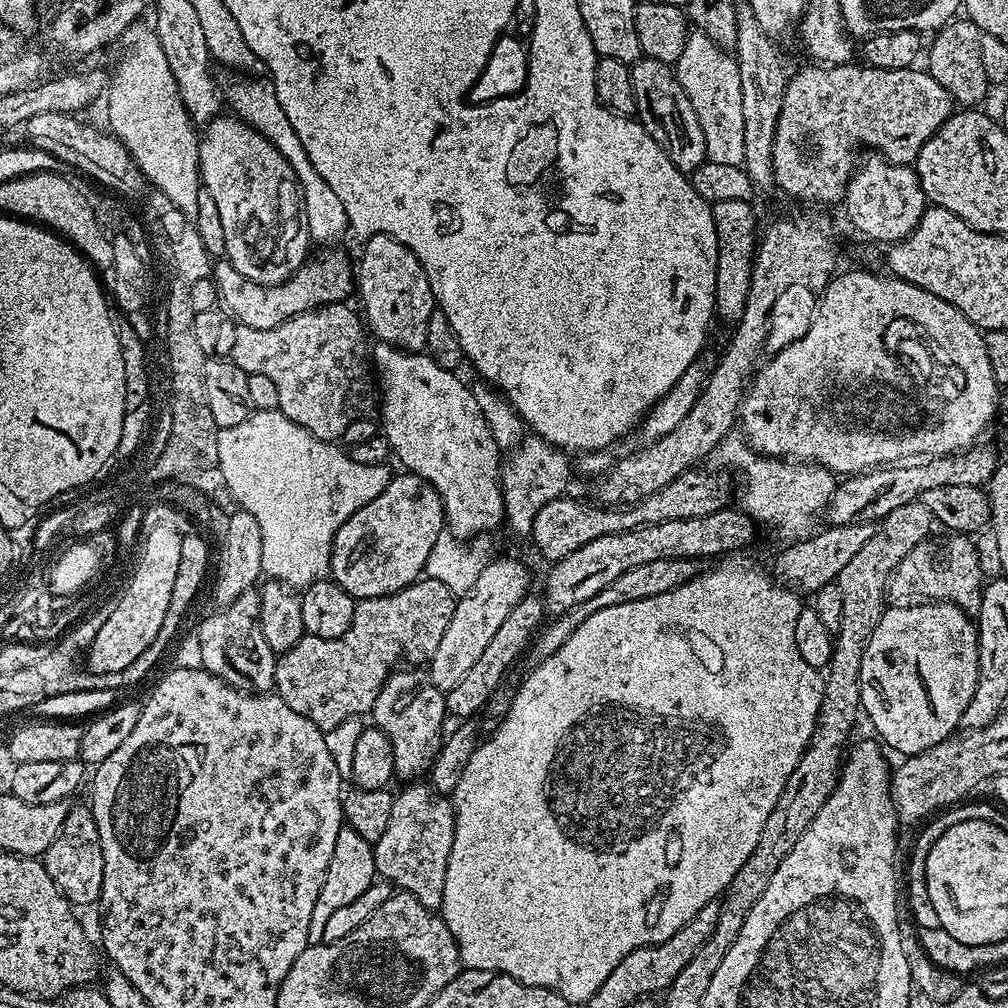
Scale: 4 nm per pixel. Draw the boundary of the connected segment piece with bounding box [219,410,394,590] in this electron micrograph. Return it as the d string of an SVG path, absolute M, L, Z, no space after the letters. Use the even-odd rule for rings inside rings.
M278 410L253 411L246 422L222 429L219 464L228 472L228 484L236 488L235 497L242 502L242 508L254 515L261 526L263 575L293 590L309 588L329 575L332 543L338 530L359 508L374 502L394 475L388 464L362 466L362 462L354 462L351 454L345 449L343 452L340 446L336 442L319 440Z

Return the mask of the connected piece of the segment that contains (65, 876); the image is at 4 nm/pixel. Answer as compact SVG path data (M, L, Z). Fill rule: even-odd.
M69 807L58 836L42 855L42 863L50 878L60 888L60 893L68 899L69 904L95 905L99 901L104 881L104 855L98 834L98 822L94 820L91 807Z

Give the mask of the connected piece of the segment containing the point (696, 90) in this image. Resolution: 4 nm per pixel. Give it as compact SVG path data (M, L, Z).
M689 31L686 46L676 59L674 71L682 90L698 116L699 125L706 138L707 159L723 162L725 166L743 165L746 122L742 122L742 78L736 65L735 55L731 51L719 48L705 32Z

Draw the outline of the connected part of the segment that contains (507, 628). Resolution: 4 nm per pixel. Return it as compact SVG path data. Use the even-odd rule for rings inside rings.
M531 595L520 600L518 606L506 616L502 625L498 626L497 633L490 638L490 643L483 650L481 658L474 664L473 669L462 678L461 682L445 693L445 709L456 720L473 719L490 700L497 690L502 678L523 652L524 648L531 643L539 628L543 625L546 617L546 606L539 595Z

